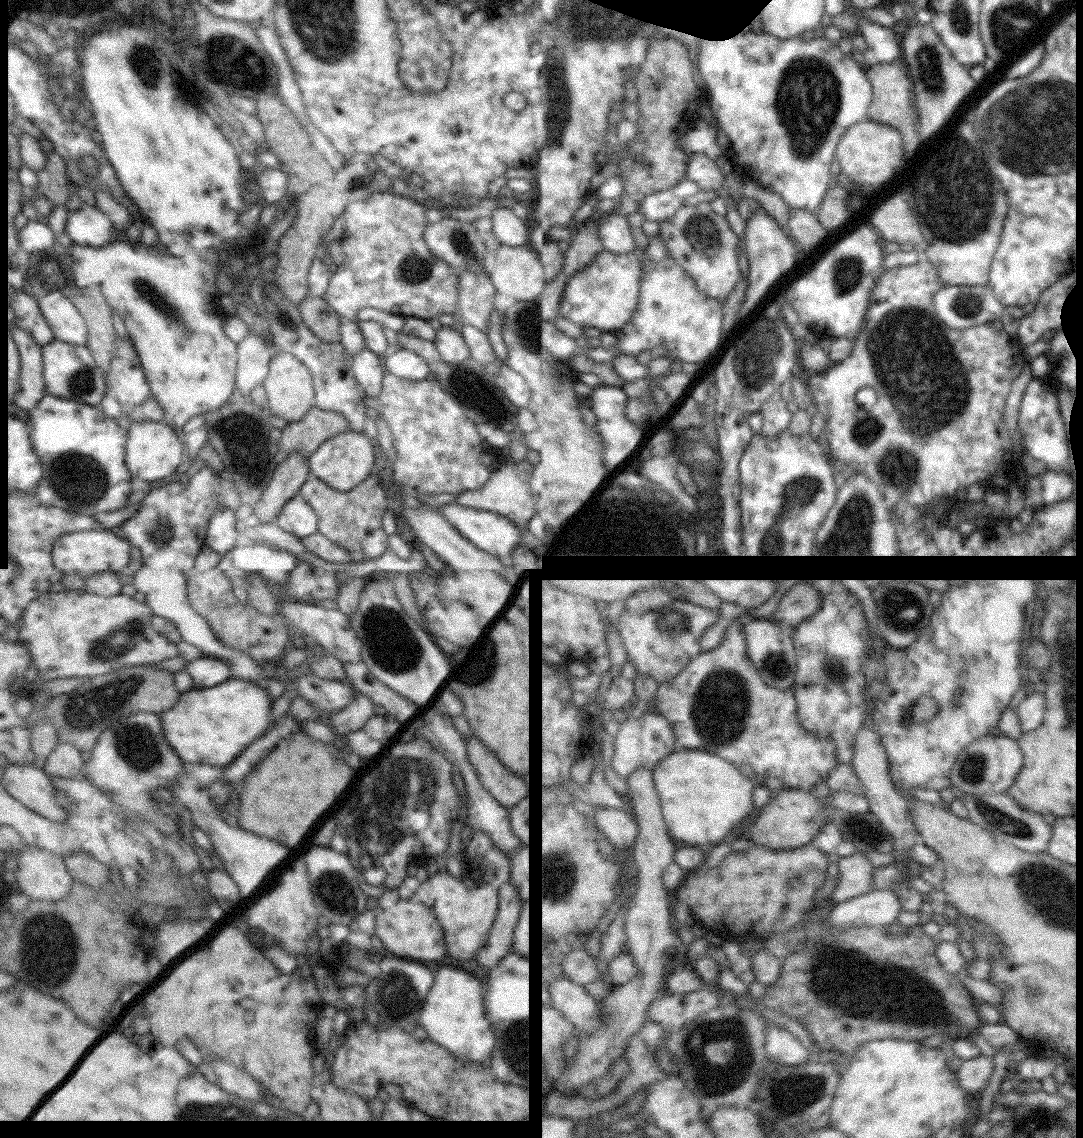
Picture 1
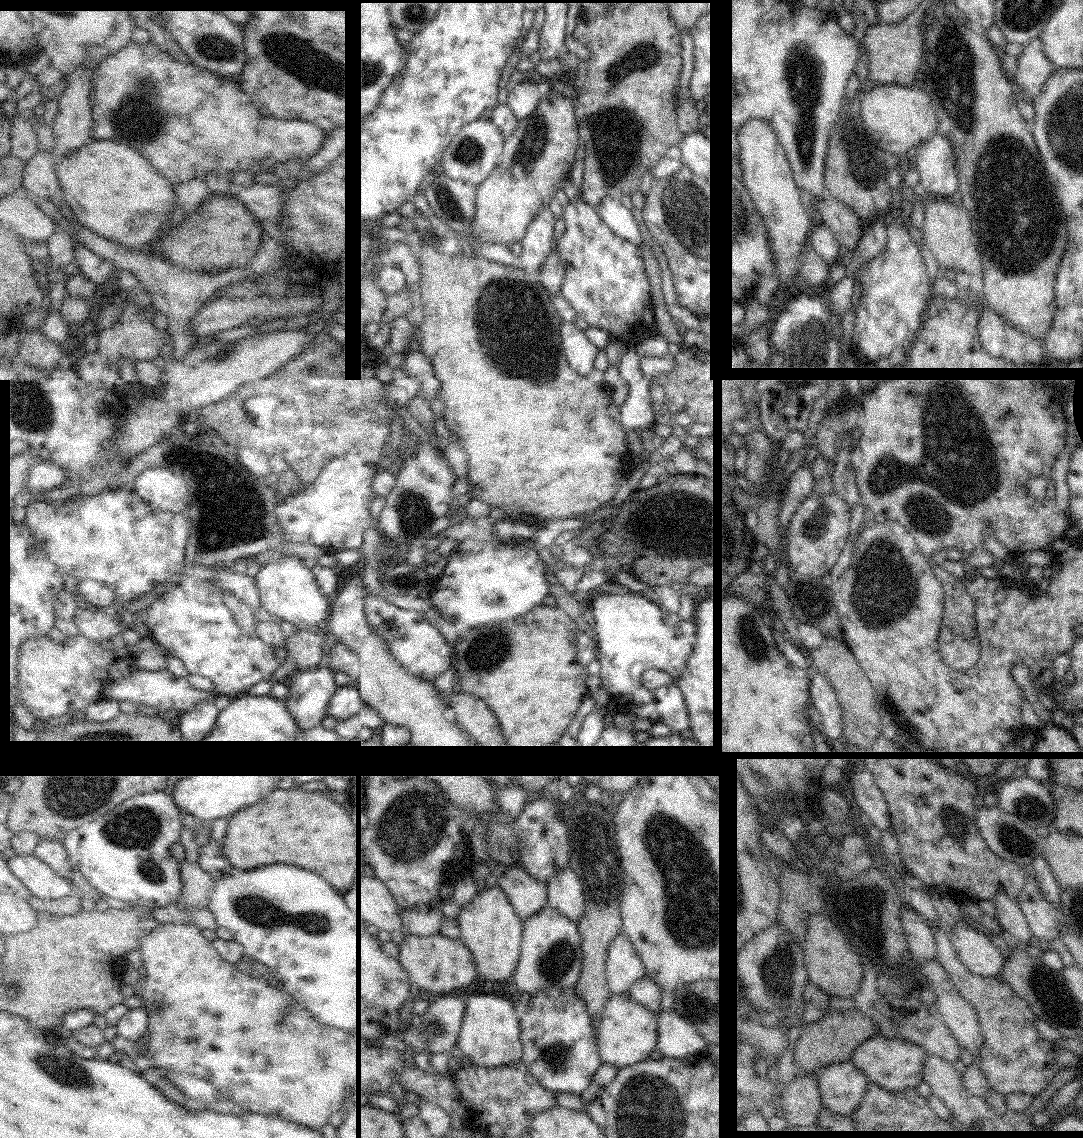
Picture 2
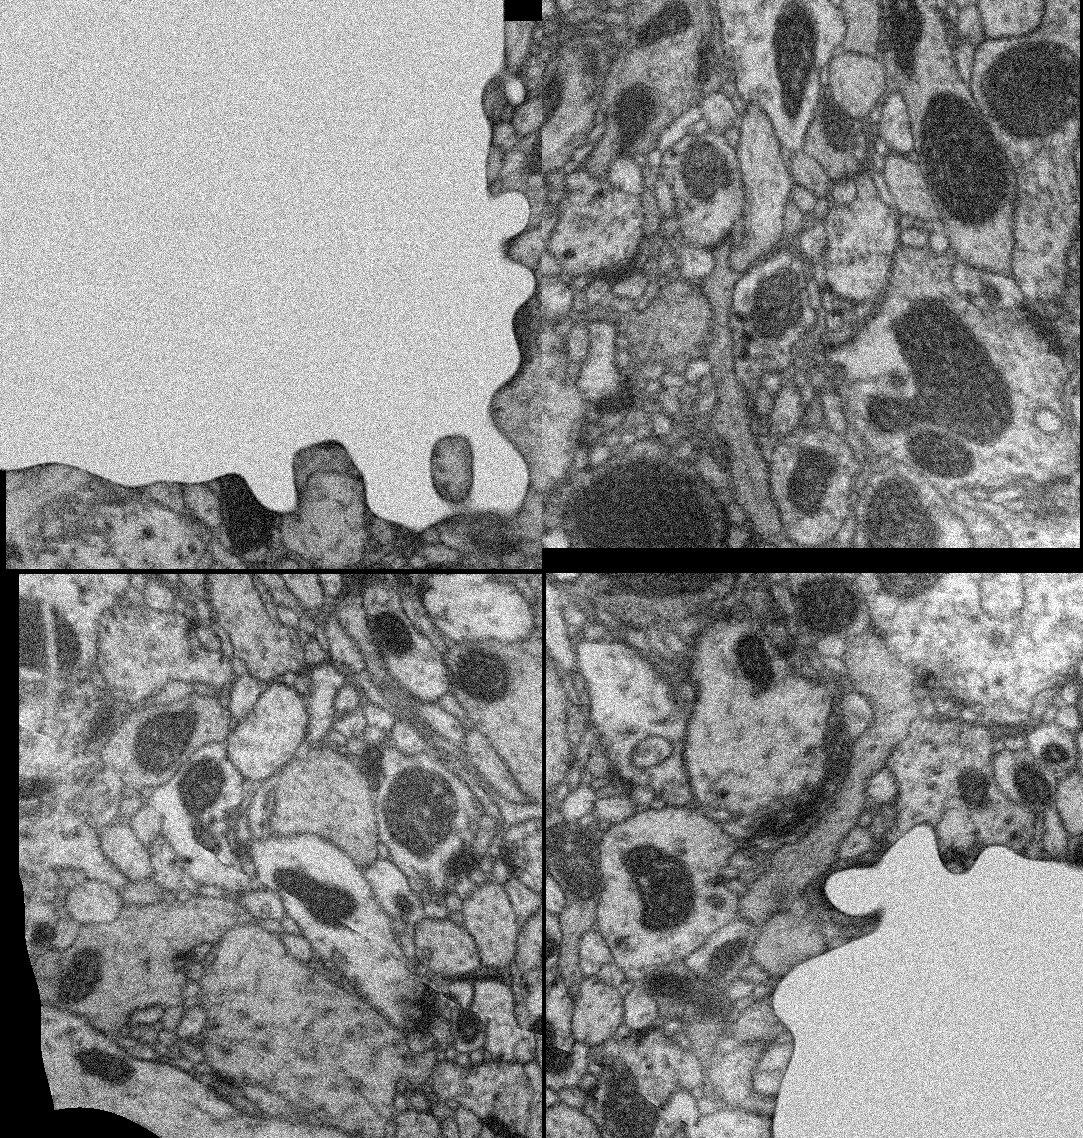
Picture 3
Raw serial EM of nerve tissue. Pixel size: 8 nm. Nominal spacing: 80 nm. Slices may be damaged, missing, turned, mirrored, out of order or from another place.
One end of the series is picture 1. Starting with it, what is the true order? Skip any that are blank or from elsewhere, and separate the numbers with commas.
1, 3, 2

